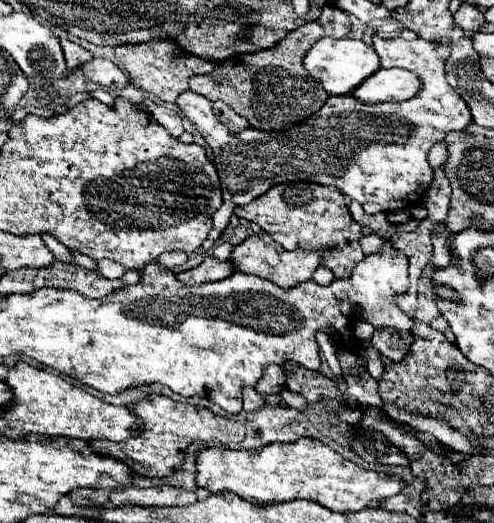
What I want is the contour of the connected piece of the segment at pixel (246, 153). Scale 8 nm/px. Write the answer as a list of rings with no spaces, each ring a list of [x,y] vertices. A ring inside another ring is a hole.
[[[373,33],[373,47],[379,53],[381,67],[401,67],[411,73],[415,73],[421,79],[421,91],[407,101],[401,103],[379,103],[379,105],[365,105],[355,101],[351,95],[337,95],[329,97],[327,103],[311,115],[307,121],[303,121],[297,127],[291,127],[281,133],[267,133],[267,131],[257,131],[257,129],[243,129],[241,133],[229,133],[223,129],[223,123],[219,123],[213,115],[211,101],[203,99],[201,95],[193,93],[191,89],[183,91],[175,105],[179,107],[181,115],[185,115],[191,123],[197,125],[197,129],[205,135],[207,145],[211,147],[211,163],[215,165],[221,181],[221,191],[223,191],[223,205],[219,211],[213,213],[213,229],[204,241],[202,248],[209,252],[216,241],[220,239],[223,229],[229,225],[229,217],[233,213],[235,205],[247,205],[255,197],[263,195],[267,189],[279,183],[291,183],[291,181],[311,181],[319,185],[331,185],[337,187],[341,193],[349,195],[351,199],[359,203],[377,203],[385,211],[397,211],[397,209],[409,209],[413,203],[419,203],[427,187],[431,185],[431,167],[427,163],[427,153],[429,149],[443,141],[449,131],[465,129],[471,123],[471,111],[467,109],[467,103],[463,97],[459,97],[446,80],[445,63],[450,55],[449,47],[437,47],[431,45],[423,39],[413,39],[413,41],[403,41],[397,37],[379,37]]]

